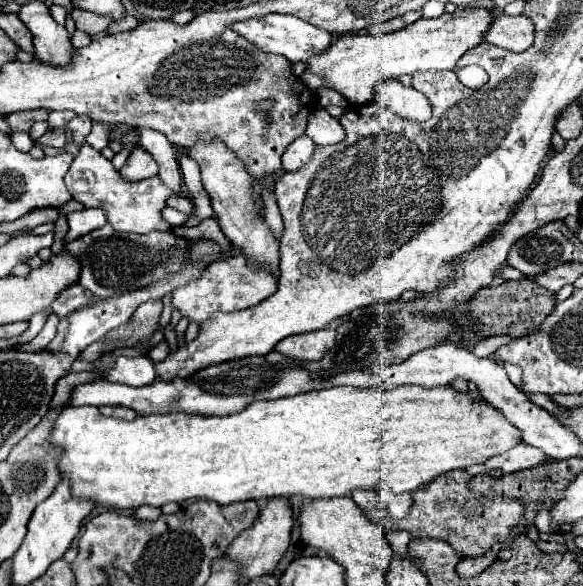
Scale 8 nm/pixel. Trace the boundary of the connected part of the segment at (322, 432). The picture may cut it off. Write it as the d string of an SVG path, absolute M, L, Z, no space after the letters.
M400 385L394 389L358 389L358 387L334 387L334 389L322 389L312 393L300 393L294 397L282 397L278 401L254 401L254 405L248 405L238 415L228 417L136 417L134 421L118 421L104 417L98 407L86 405L86 407L72 407L66 405L56 425L48 437L48 443L52 449L58 449L58 473L60 477L68 479L72 485L72 497L78 501L92 501L94 505L102 507L114 507L114 509L136 509L142 505L162 507L164 503L176 501L182 503L186 499L206 499L216 501L220 505L230 505L236 501L250 501L250 499L270 499L270 497L284 497L284 495L302 495L308 499L318 497L350 497L354 489L368 489L376 491L380 487L388 487L392 493L404 493L404 491L416 491L430 481L434 481L440 475L446 475L454 469L466 469L476 463L486 463L490 457L500 455L520 443L520 433L502 417L502 413L492 407L488 401L476 401L472 397L472 389L458 391L454 385L440 385L440 387L420 387L420 385Z

